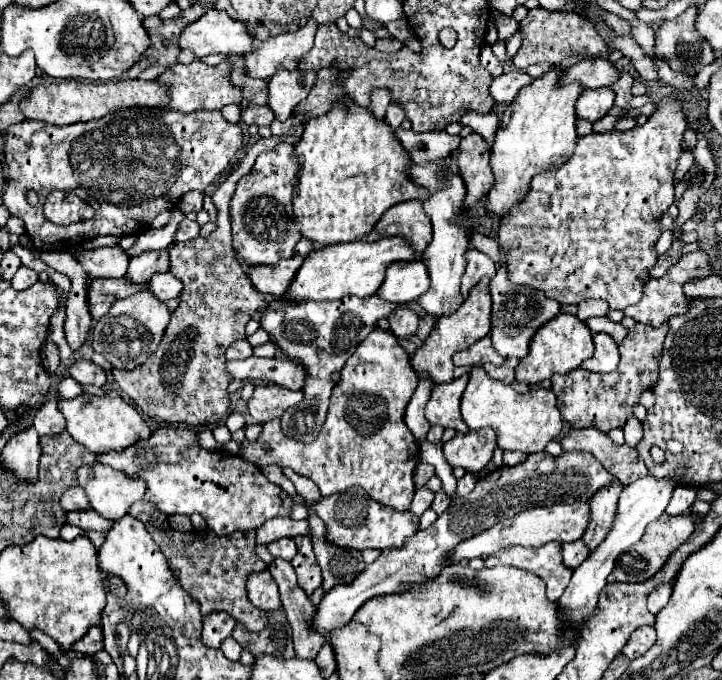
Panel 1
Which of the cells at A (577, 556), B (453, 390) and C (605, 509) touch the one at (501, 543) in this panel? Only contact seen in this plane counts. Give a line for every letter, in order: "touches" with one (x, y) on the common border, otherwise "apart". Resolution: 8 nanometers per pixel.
A: touches (570, 541)
B: apart
C: touches (590, 515)

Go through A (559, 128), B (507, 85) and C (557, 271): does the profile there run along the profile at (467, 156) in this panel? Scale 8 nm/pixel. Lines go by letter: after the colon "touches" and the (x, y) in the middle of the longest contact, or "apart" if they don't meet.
A: touches (491, 171)
B: apart
C: apart

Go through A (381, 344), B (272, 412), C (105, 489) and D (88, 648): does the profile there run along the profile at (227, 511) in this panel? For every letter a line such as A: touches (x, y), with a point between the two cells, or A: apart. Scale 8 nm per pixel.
A: touches (249, 461)
B: apart
C: touches (126, 475)
D: apart

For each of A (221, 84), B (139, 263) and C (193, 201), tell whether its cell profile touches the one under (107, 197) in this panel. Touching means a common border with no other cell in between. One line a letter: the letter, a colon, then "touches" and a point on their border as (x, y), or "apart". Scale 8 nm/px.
A: touches (193, 111)
B: apart
C: touches (186, 193)

